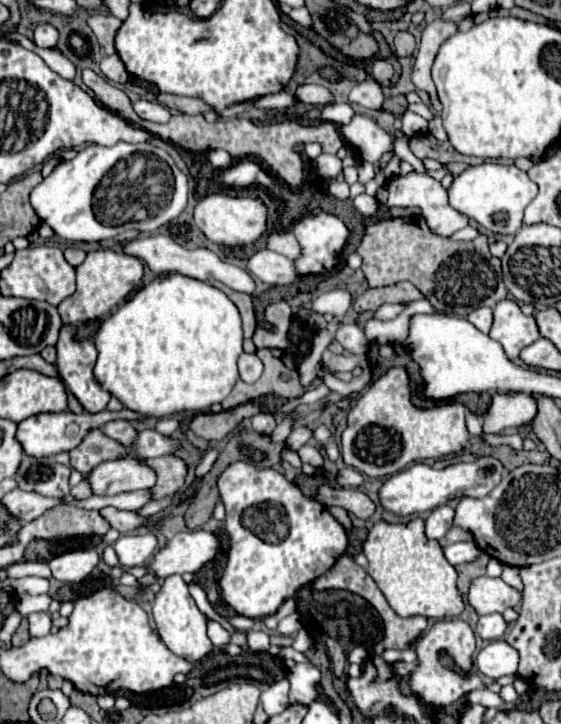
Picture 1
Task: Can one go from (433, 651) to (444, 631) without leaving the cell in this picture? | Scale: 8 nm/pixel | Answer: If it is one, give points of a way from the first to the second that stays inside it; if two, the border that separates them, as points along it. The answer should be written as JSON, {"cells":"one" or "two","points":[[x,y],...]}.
{"cells":"one","points":[[439,642]]}

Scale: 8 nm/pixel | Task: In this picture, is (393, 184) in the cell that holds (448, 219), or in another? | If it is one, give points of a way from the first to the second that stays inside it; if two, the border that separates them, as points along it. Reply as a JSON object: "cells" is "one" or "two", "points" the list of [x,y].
{"cells":"one","points":[[435,216],[400,186]]}

